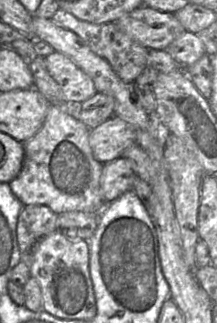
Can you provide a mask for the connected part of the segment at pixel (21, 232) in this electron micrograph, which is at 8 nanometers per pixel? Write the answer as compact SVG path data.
M45 205L23 206L17 220L18 246L28 255L33 246L44 236L56 231L58 214Z

